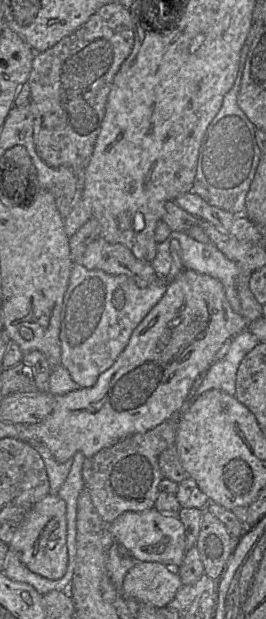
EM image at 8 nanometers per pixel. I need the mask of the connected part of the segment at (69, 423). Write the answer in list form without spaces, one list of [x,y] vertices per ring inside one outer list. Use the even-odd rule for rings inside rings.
[[[185,269],[167,282],[164,296],[135,328],[126,348],[114,364],[98,377],[95,385],[55,397],[52,412],[39,423],[20,426],[17,439],[43,443],[58,463],[64,463],[77,452],[82,452],[89,459],[128,436],[147,432],[172,419],[192,403],[188,399],[195,380],[207,372],[224,342],[246,329],[246,319],[232,310],[219,280]]]

